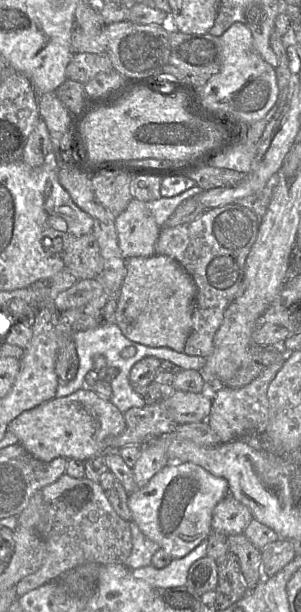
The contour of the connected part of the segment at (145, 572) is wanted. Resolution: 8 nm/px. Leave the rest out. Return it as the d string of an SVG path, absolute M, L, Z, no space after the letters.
M203 541L186 556L173 559L168 566L162 569L157 569L149 565L147 567L133 569L132 575L137 579L144 580L157 590L186 586L190 566L196 560L205 557L206 550L207 543Z

